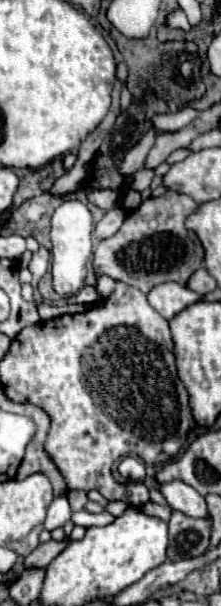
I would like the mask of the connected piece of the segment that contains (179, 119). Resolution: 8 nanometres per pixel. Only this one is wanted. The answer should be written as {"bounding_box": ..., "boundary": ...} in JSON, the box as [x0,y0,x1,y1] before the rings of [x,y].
{"bounding_box":[153,107,199,131],"boundary":[[[185,107],[177,113],[155,115],[153,125],[161,131],[177,131],[179,127],[187,127],[187,123],[191,123],[191,119],[195,119],[195,115],[199,115],[199,111],[195,111],[193,107]]]}

